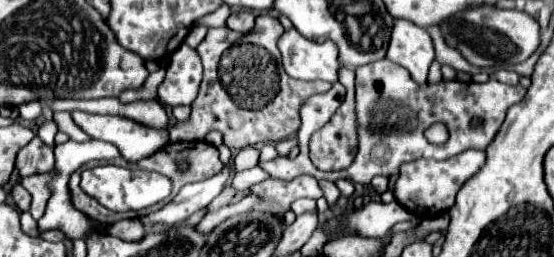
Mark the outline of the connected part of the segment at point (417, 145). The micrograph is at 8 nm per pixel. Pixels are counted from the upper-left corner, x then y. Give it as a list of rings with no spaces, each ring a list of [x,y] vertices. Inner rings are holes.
[[[381,59],[355,69],[357,73],[357,135],[359,149],[355,163],[345,171],[319,171],[313,163],[307,163],[307,143],[301,143],[301,155],[295,159],[273,159],[259,163],[275,179],[295,179],[297,175],[313,175],[315,179],[349,179],[355,183],[369,185],[377,175],[397,175],[399,167],[407,161],[425,159],[449,159],[465,149],[485,149],[497,135],[505,111],[519,103],[525,95],[521,85],[507,85],[491,77],[487,83],[465,85],[461,81],[441,79],[437,83],[413,83],[409,71],[389,59]],[[473,119],[481,119],[481,125],[471,125]],[[433,123],[447,125],[449,139],[443,145],[433,145],[423,135]]]

